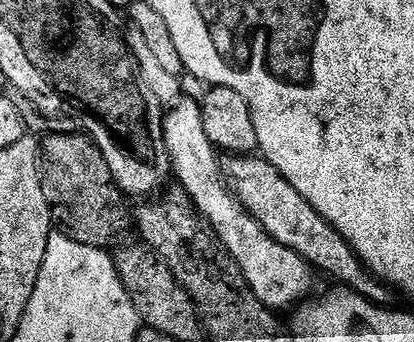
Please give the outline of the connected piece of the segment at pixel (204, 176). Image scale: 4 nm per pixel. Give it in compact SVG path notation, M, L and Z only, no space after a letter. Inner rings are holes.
M181 97L171 104L167 111L163 116L164 141L168 150L168 159L172 162L171 174L174 179L181 183L177 184L182 188L184 194L192 200L192 204L200 213L200 218L212 228L212 232L216 234L227 258L233 259L238 265L238 269L242 273L242 277L246 277L248 287L254 293L254 297L258 297L258 301L271 309L273 313L281 313L280 311L286 310L287 307L292 309L305 302L313 294L312 275L314 276L314 268L298 253L278 245L278 241L274 241L274 237L270 237L270 233L266 233L262 229L262 225L258 225L258 221L254 221L254 217L250 217L248 210L232 196L232 191L222 174L221 162L216 161L218 152L212 146L210 137L206 137L206 129L202 129L200 103L197 100Z

